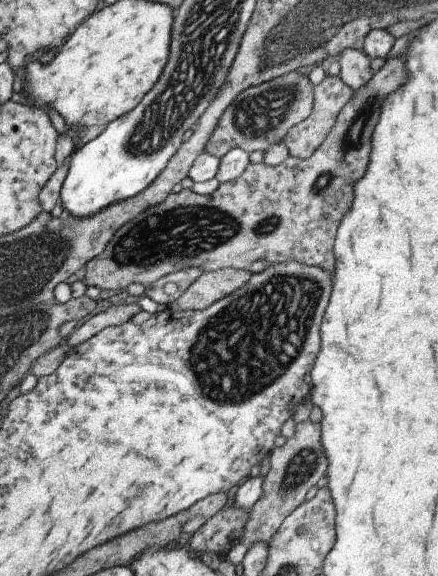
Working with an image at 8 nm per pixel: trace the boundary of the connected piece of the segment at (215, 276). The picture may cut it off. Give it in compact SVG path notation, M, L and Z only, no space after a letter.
M224 268L217 269L216 271L205 271L201 273L194 281L191 286L180 294L176 299L169 305L170 308L175 308L179 311L200 311L208 306L211 306L215 301L222 299L224 296L231 295L233 291L236 291L240 286L243 286L252 274L246 269L236 268Z

